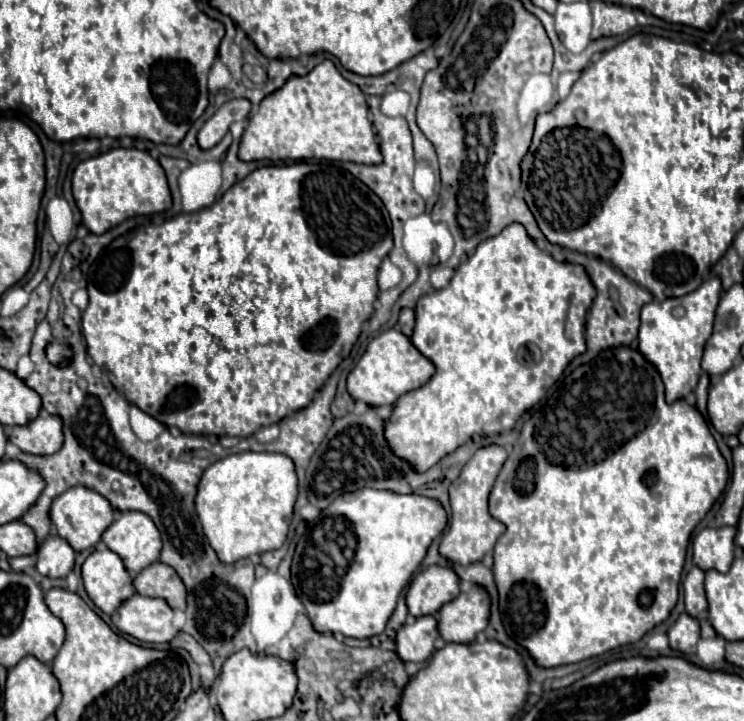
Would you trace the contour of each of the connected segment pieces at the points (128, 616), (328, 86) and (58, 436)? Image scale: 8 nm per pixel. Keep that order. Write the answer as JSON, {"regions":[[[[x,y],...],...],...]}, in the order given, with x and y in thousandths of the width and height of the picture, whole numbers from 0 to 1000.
{"regions":[[[[177,824],[172,832],[167,832],[159,843],[159,857],[153,860],[159,877],[175,879],[185,885],[188,890],[228,890],[234,879],[239,877],[231,868],[231,843],[218,829],[196,829],[188,824]]],[[[435,83],[411,105],[390,108],[376,125],[371,125],[368,130],[358,133],[349,141],[344,158],[336,161],[336,172],[325,186],[320,219],[328,225],[339,225],[339,222],[363,222],[363,225],[395,222],[398,225],[398,222],[425,219],[425,222],[457,222],[457,225],[478,225],[478,227],[500,230],[513,225],[513,214],[505,200],[503,183],[497,178],[500,172],[495,166],[495,147],[487,125],[478,117],[468,114],[454,100],[446,83]]],[[[51,577],[35,591],[11,596],[11,613],[24,619],[32,630],[67,632],[83,619],[83,583],[78,577]]]]}

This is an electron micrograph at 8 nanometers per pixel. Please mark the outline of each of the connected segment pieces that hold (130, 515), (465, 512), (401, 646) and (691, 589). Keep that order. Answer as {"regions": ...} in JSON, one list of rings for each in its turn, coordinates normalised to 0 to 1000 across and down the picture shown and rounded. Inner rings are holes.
{"regions":[[[[161,710],[140,735],[137,752],[164,774],[175,796],[210,779],[218,760],[215,738],[194,710]]],[[[656,619],[645,621],[624,646],[621,657],[613,669],[608,669],[602,685],[605,685],[605,705],[608,705],[608,721],[594,741],[591,752],[591,771],[605,779],[618,779],[621,785],[629,785],[634,779],[645,779],[667,755],[667,749],[677,741],[677,727],[664,721],[656,713],[656,688],[667,669],[669,655],[675,652],[680,641],[680,624],[672,619]]],[[[565,854],[532,879],[532,907],[540,918],[573,918],[583,904],[589,871],[583,854]]],[[[933,785],[922,804],[919,804],[919,832],[922,832],[922,846],[935,857],[938,863],[952,857],[952,838],[949,838],[949,824],[946,824],[946,793]]]]}

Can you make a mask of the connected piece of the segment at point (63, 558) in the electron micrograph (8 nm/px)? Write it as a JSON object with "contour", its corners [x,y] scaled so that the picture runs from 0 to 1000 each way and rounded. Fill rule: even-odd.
{"contour":[[[67,743],[48,766],[48,793],[62,802],[86,802],[99,785],[102,766],[78,743]]]}

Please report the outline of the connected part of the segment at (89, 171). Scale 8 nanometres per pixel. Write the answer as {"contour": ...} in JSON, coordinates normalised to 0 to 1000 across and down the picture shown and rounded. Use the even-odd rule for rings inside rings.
{"contour":[[[159,205],[159,208],[148,208],[142,214],[110,222],[97,241],[97,269],[99,269],[105,291],[110,294],[110,308],[124,325],[140,325],[172,302],[223,294],[231,286],[228,261],[226,261],[218,230],[199,211],[191,211],[183,205]]]}

